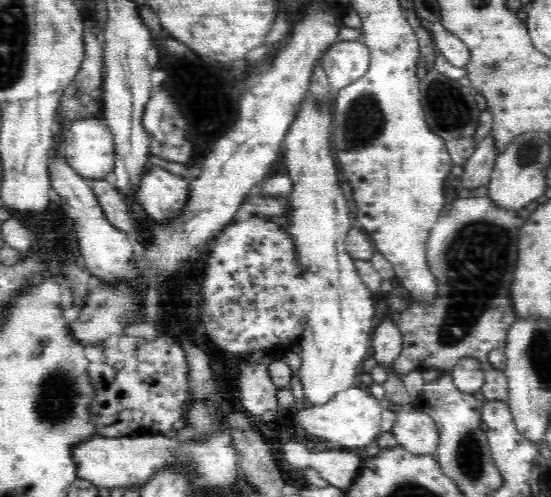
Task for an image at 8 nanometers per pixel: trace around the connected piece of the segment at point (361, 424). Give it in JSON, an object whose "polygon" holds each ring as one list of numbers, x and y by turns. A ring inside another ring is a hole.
{"polygon":[[362,385,348,387,337,393,323,406,306,406,296,410,294,422,299,428,305,429,309,435,327,440,330,446,357,454,363,460,368,459,366,446,381,434,381,413,384,411,379,400]]}

